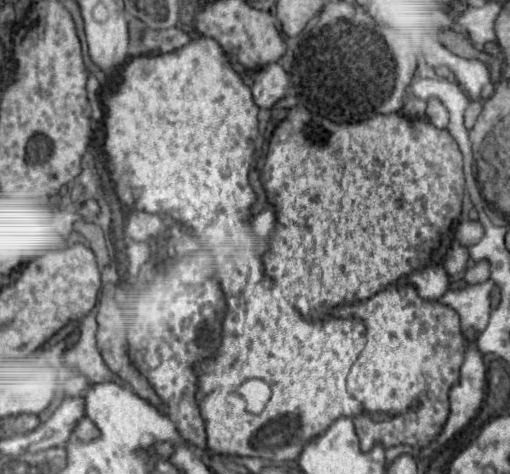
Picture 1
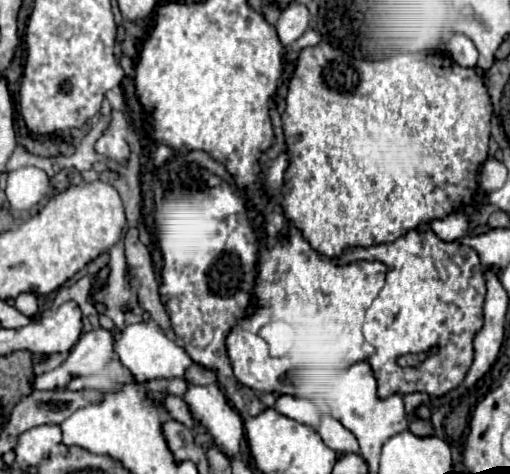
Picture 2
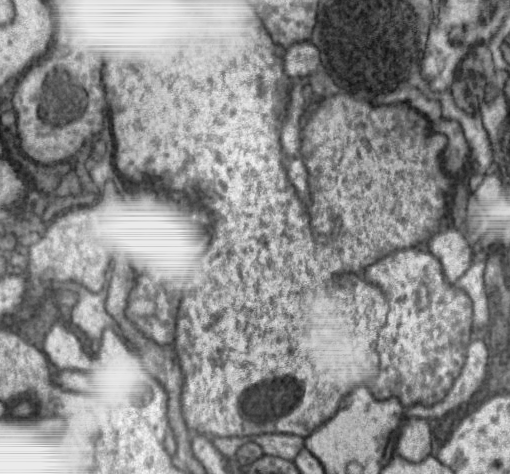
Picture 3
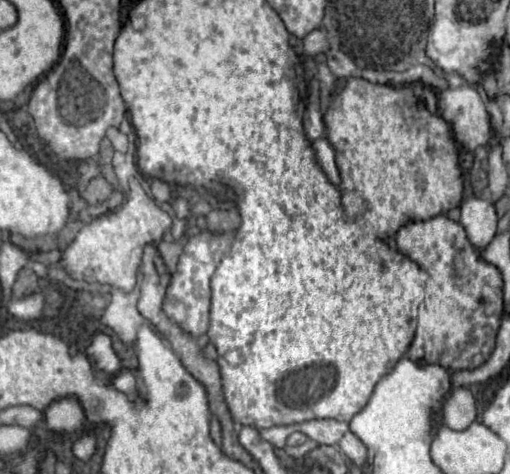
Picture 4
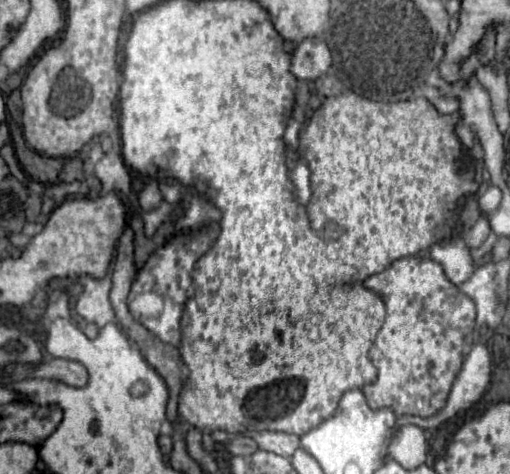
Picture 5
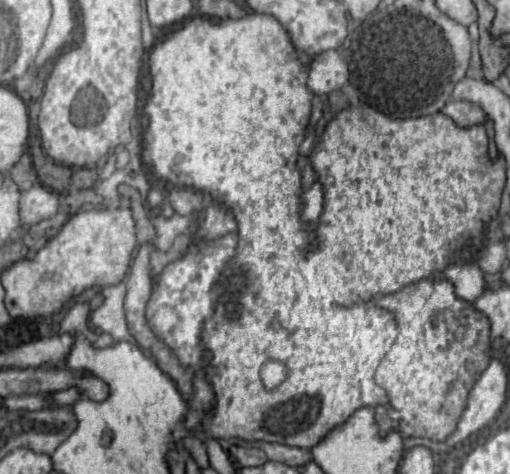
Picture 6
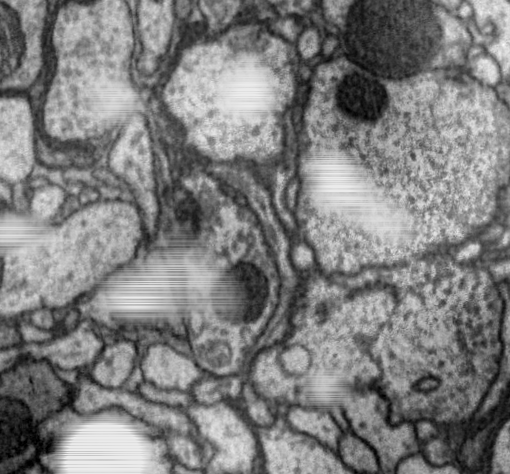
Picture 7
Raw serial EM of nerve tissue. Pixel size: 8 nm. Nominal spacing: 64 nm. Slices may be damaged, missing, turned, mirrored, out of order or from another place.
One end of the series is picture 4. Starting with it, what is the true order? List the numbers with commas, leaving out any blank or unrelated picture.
4, 3, 5, 6, 1, 2, 7

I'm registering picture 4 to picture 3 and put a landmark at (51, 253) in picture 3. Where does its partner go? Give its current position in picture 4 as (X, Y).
(80, 255)

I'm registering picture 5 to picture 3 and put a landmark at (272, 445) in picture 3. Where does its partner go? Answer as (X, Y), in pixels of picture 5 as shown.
(269, 445)

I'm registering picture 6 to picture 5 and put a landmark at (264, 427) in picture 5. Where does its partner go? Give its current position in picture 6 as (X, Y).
(277, 443)

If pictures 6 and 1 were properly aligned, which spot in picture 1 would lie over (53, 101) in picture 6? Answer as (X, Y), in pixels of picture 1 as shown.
(3, 146)

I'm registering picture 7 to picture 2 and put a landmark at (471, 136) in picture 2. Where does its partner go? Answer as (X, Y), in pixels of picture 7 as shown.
(491, 157)

